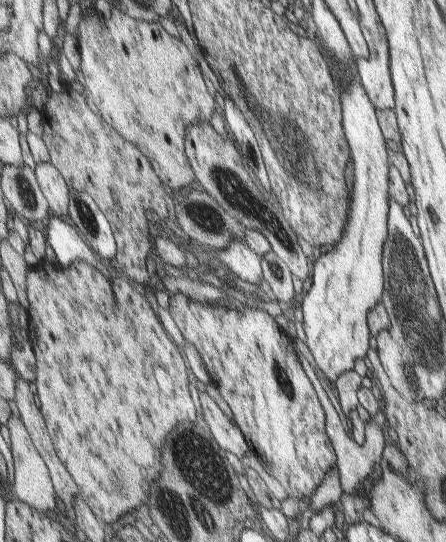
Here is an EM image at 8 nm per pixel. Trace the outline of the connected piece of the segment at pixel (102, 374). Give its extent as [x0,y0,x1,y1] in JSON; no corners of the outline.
[27,262,203,522]

